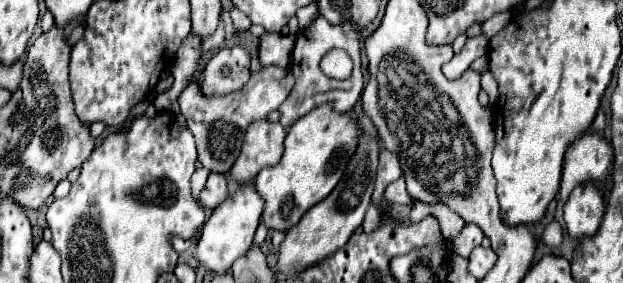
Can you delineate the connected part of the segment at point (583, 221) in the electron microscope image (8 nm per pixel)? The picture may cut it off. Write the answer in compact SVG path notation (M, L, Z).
M581 184L565 202L565 226L569 238L593 236L605 214L605 194L597 184Z

